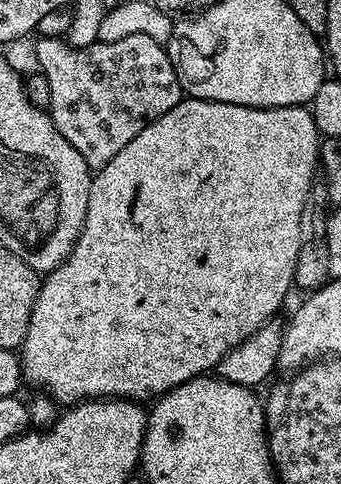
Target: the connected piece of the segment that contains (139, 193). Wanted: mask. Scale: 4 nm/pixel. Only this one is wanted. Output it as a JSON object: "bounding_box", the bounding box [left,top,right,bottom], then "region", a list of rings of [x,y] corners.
{"bounding_box":[18,96,322,404],"region":[[[187,96],[181,97],[180,103],[174,108],[170,108],[170,112],[158,116],[158,120],[154,120],[149,126],[142,128],[142,132],[138,132],[138,136],[134,136],[134,140],[130,140],[130,144],[126,144],[126,148],[122,148],[122,152],[118,152],[118,156],[114,156],[114,160],[110,160],[105,166],[99,167],[99,169],[95,171],[92,187],[90,188],[90,204],[86,208],[86,220],[84,221],[82,232],[74,244],[70,256],[57,270],[47,271],[46,277],[40,283],[40,291],[34,302],[34,312],[30,314],[30,324],[26,328],[24,343],[20,345],[18,351],[20,373],[23,381],[27,383],[27,385],[29,382],[30,385],[37,386],[37,391],[46,392],[48,397],[57,404],[75,404],[77,402],[87,402],[94,398],[127,398],[129,400],[145,400],[144,398],[149,398],[149,400],[152,400],[161,394],[178,388],[182,384],[186,384],[192,378],[199,378],[207,375],[209,372],[215,371],[217,367],[219,367],[220,361],[224,359],[234,347],[238,344],[242,344],[250,336],[254,336],[254,332],[258,332],[258,328],[262,328],[277,317],[276,313],[279,312],[280,305],[283,304],[284,297],[288,294],[288,289],[293,289],[295,265],[298,259],[299,248],[306,239],[306,232],[304,232],[300,225],[306,222],[306,203],[308,194],[313,188],[314,179],[318,174],[321,141],[322,136],[316,131],[316,125],[312,119],[312,111],[308,106],[254,108],[253,106],[211,102],[210,100],[190,98]]]}

